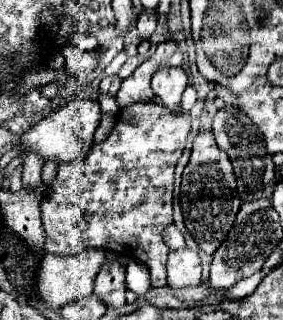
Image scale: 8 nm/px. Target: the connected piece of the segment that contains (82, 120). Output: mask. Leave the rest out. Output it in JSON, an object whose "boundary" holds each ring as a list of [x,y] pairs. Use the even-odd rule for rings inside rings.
{"boundary":[[[77,98],[77,100],[71,100],[69,104],[61,106],[59,110],[51,112],[49,116],[45,116],[35,126],[21,132],[19,142],[23,146],[29,146],[45,162],[51,162],[51,160],[57,164],[75,162],[89,154],[89,150],[93,146],[93,134],[99,124],[99,116],[101,116],[101,108],[99,108],[97,100]]]}

